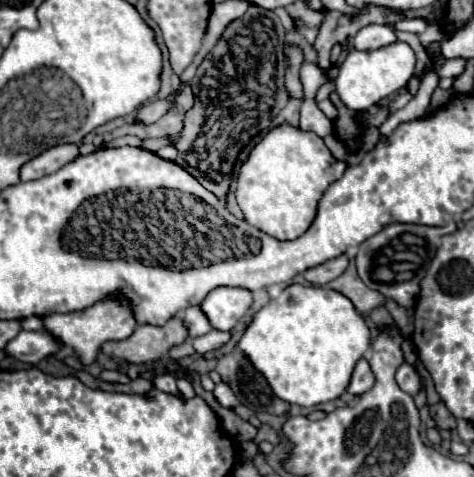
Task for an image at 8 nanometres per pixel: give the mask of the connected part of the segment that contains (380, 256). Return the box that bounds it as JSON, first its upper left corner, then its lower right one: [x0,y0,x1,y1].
[357,221,457,307]

